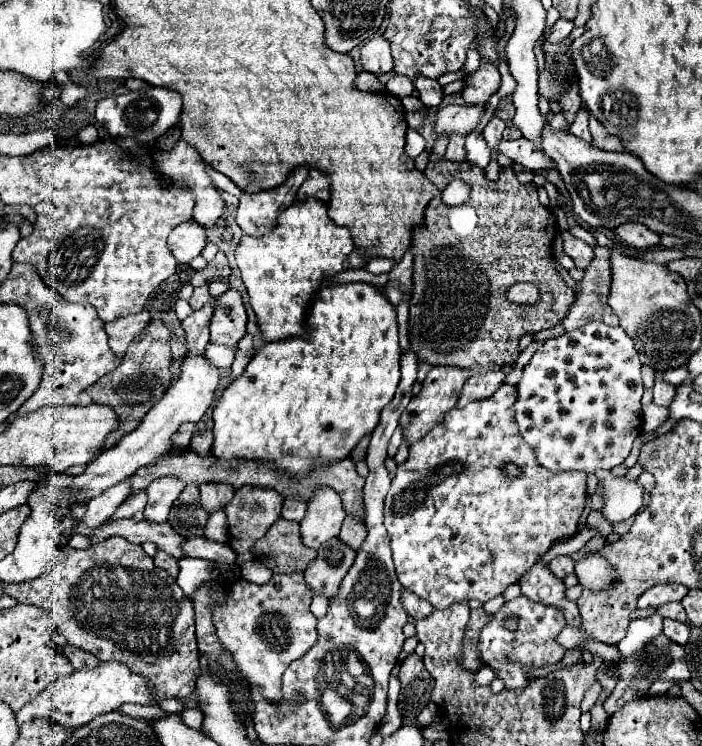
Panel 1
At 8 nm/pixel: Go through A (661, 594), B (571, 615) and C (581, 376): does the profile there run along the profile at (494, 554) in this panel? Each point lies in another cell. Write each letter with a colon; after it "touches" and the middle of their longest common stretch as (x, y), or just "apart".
A: apart
B: touches (527, 571)
C: touches (532, 447)

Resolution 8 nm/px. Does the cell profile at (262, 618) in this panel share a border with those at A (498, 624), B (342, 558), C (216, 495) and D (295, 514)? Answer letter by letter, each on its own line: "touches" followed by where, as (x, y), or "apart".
A: apart
B: touches (307, 585)
C: apart
D: apart

